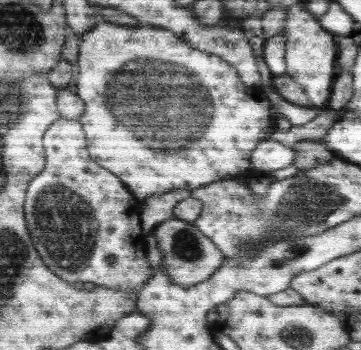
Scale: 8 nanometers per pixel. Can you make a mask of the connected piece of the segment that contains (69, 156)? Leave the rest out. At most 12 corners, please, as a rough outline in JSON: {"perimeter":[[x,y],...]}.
{"perimeter":[[80,120],[44,134],[26,192],[40,258],[137,297],[141,202],[89,155]]}

